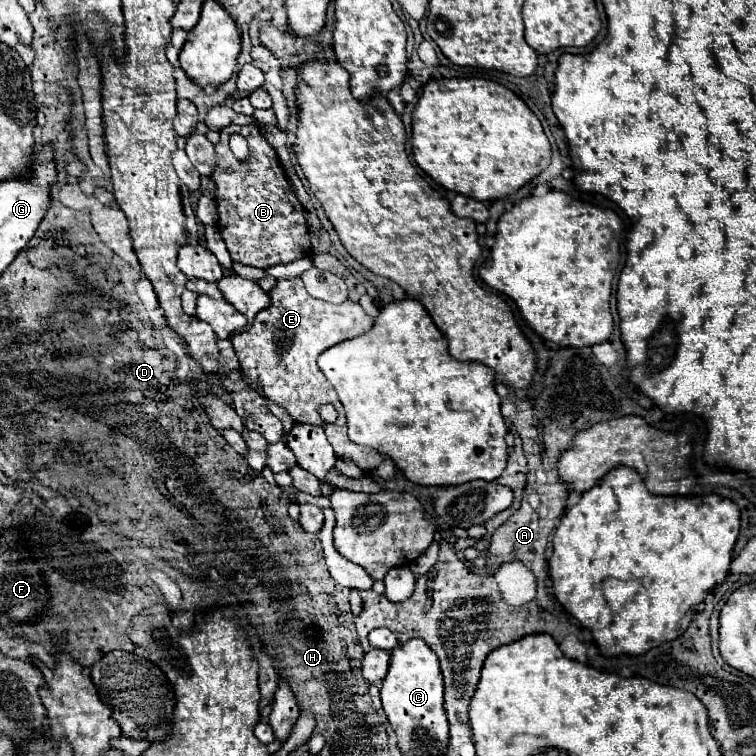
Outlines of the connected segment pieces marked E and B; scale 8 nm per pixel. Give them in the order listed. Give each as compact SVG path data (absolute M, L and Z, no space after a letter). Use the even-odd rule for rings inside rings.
M299 277L277 279L277 285L269 291L269 297L271 297L271 307L257 313L253 327L231 339L237 359L243 367L243 375L253 385L261 381L265 395L273 403L285 407L289 415L293 417L293 421L297 423L321 425L319 407L323 403L335 405L335 409L339 411L337 423L323 425L325 435L335 449L335 455L343 459L353 459L363 471L375 469L383 461L383 455L371 447L355 445L353 441L347 439L343 405L339 403L335 389L325 379L321 369L317 369L317 357L325 349L337 345L339 341L347 341L351 337L367 333L375 323L373 317L369 317L363 311L363 307L351 299L339 305L333 305L333 303L325 303L311 297L305 291L305 285Z
M227 125L221 131L221 141L215 145L217 163L211 179L217 185L217 227L227 243L231 259L259 269L269 269L277 263L303 259L311 251L305 209L297 195L289 189L289 181L281 169L275 149L267 143L255 125ZM239 133L249 143L249 157L237 159L229 149L229 137Z

